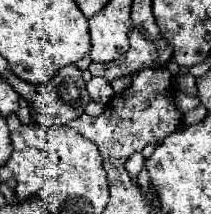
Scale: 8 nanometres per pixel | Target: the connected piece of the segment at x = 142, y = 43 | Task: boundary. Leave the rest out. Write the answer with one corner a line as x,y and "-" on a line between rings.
132,28
130,32
130,48
126,54
122,54
118,60
112,60
110,64
90,64
92,76
102,76
108,82
120,76
130,76
144,68
164,68
172,58
172,48
166,42
166,38
158,40
146,40
138,28

